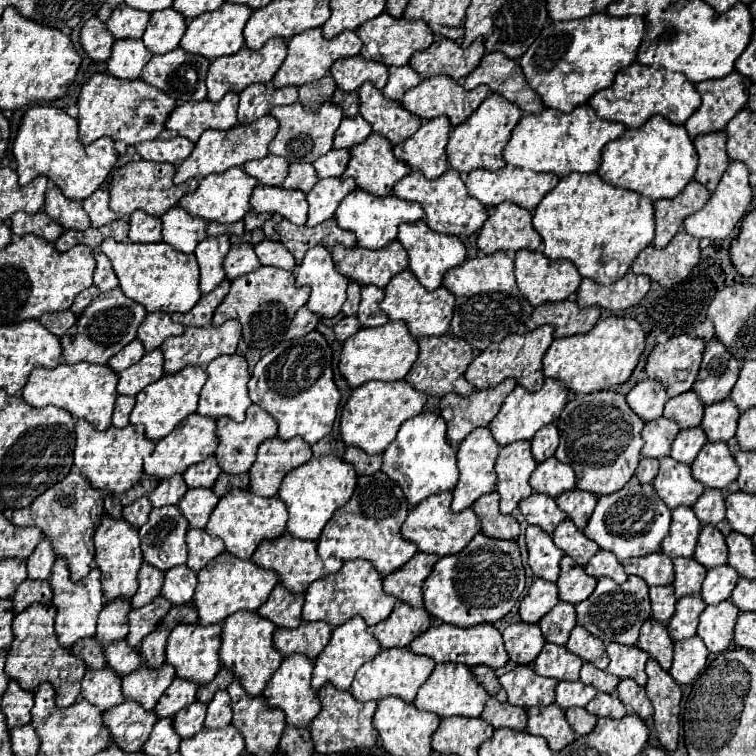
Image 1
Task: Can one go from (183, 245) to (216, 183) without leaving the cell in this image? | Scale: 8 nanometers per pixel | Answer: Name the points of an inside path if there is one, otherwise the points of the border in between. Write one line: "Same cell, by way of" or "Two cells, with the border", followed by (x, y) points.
Two cells, with the border (178, 205), (181, 206), (181, 208), (184, 208), (189, 214), (208, 220), (208, 223)

